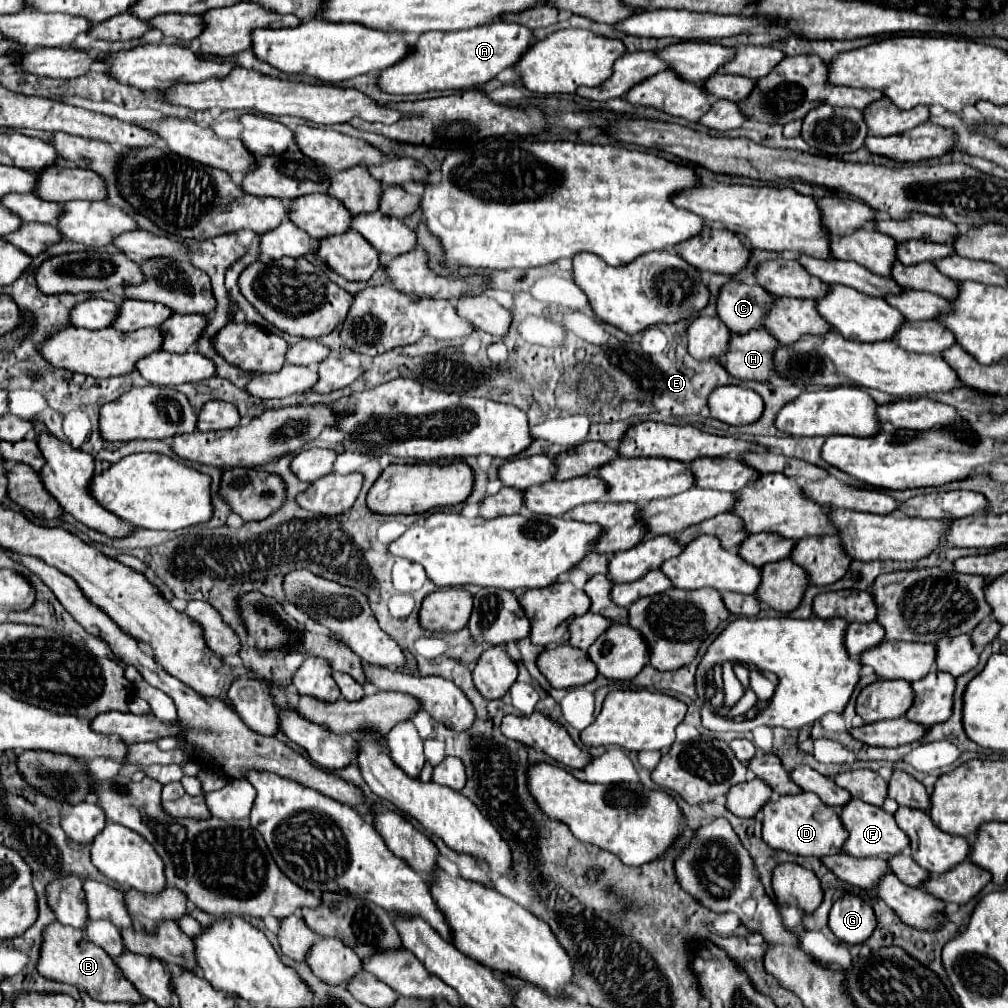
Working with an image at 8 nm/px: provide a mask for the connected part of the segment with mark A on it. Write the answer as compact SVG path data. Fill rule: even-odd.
M494 22L492 26L480 26L480 30L458 30L458 32L428 32L422 34L412 46L412 54L404 58L404 62L398 62L396 66L390 66L388 70L382 70L378 74L378 88L388 94L424 94L430 90L468 90L478 84L488 82L504 68L510 68L522 52L530 46L532 30L520 24L508 24L508 22Z

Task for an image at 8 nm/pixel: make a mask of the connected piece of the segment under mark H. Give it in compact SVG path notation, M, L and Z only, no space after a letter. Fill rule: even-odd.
M764 328L752 330L744 336L732 334L730 352L722 356L720 362L736 378L768 382L772 376L776 376L774 352L778 346L780 342Z

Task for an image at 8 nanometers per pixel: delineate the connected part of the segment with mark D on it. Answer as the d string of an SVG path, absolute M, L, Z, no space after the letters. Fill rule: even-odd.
M800 792L796 796L778 796L762 808L762 838L774 850L786 850L800 856L828 856L842 852L846 828L838 818L838 810L826 806L816 794Z

